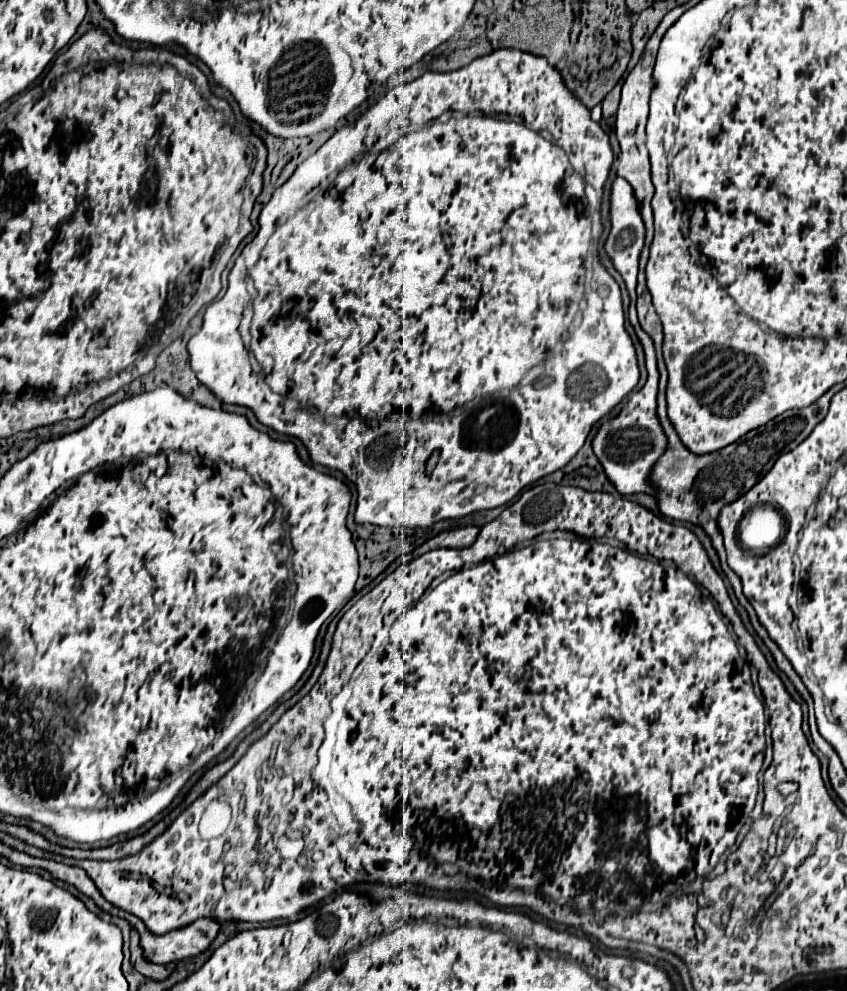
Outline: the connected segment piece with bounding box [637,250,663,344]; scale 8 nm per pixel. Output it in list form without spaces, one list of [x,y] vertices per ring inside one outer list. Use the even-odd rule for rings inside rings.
[[[641,252],[639,258],[639,282],[637,282],[637,316],[639,316],[639,324],[641,328],[653,338],[655,344],[663,342],[663,334],[661,334],[661,322],[657,318],[657,312],[653,310],[651,298],[649,298],[649,290],[645,286],[645,264],[647,264],[647,252]]]

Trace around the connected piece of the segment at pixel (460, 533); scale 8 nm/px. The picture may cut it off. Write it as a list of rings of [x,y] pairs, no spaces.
[[[465,526],[465,528],[457,528],[457,530],[447,530],[447,532],[441,532],[439,536],[427,540],[423,546],[419,546],[413,554],[425,554],[429,550],[435,550],[435,548],[467,548],[475,542],[479,534],[479,528],[477,526]]]

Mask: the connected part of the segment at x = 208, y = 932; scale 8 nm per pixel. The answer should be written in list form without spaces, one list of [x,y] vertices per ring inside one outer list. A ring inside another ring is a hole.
[[[203,918],[175,932],[167,932],[163,936],[155,936],[149,930],[145,930],[145,934],[139,936],[147,960],[155,964],[169,964],[201,954],[217,938],[217,932],[219,932],[219,922]]]

